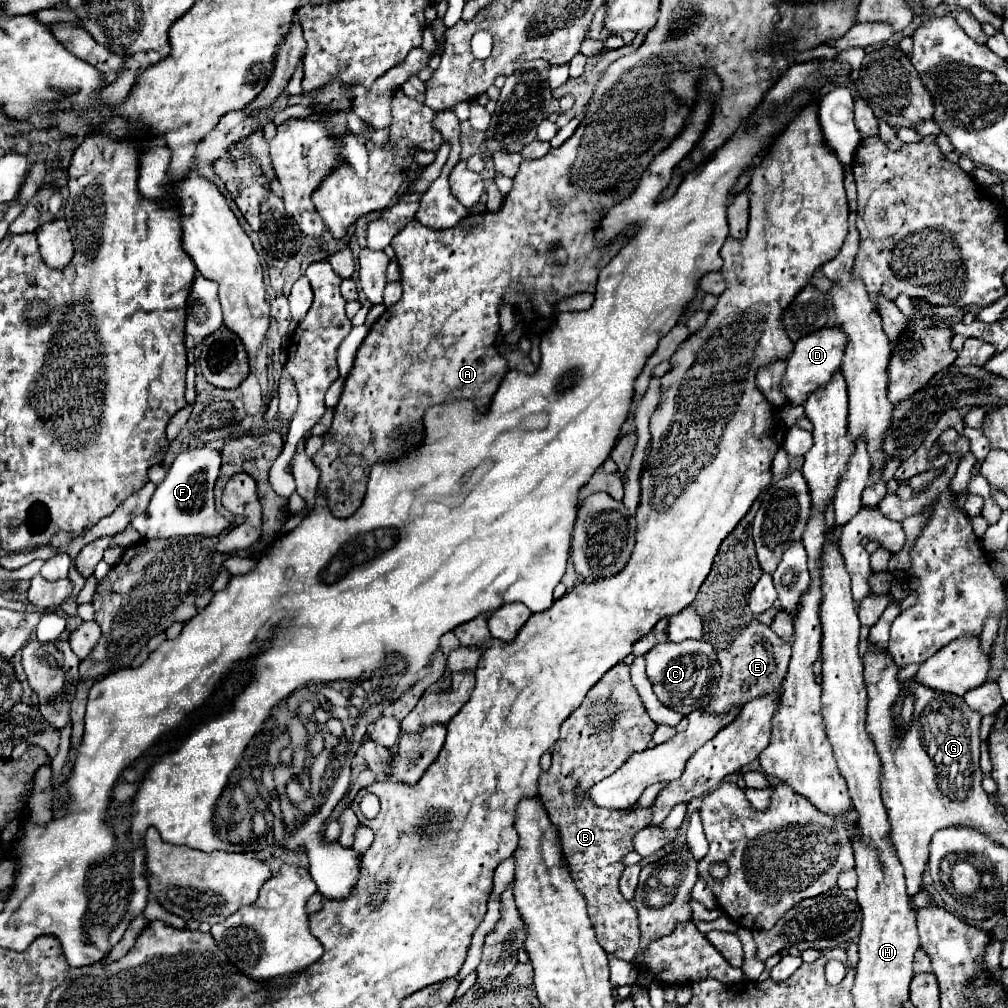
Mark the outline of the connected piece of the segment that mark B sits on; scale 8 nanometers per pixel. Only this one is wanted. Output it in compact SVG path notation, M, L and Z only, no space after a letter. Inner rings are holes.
M619 662L619 664L615 664L615 668L611 668L609 672L603 674L603 678L587 692L583 704L561 724L561 736L555 742L553 752L551 752L553 764L547 772L543 772L539 776L539 796L543 796L543 806L545 806L551 822L559 830L559 838L561 838L561 846L563 846L563 852L565 852L567 862L569 862L571 878L575 880L577 890L585 896L587 912L589 912L589 918L593 922L597 940L607 952L613 952L617 958L621 958L625 962L631 962L633 956L639 950L639 924L637 924L635 908L619 892L619 878L621 878L621 872L625 868L621 864L621 860L627 852L633 850L631 838L641 828L650 824L651 808L638 808L633 811L621 810L621 812L597 808L591 802L577 800L573 796L573 790L575 790L575 786L587 790L597 780L613 774L615 768L619 768L627 760L629 754L641 752L641 750L647 748L647 744L651 742L653 730L655 730L655 722L649 718L643 702L639 700L635 686L629 680L629 666L625 662Z

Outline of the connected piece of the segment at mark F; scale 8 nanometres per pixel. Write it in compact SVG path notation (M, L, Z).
M199 448L183 452L169 466L165 480L157 486L149 508L143 516L131 520L133 528L143 540L171 538L171 536L219 536L229 522L215 510L213 486L219 476L221 454L217 450Z

